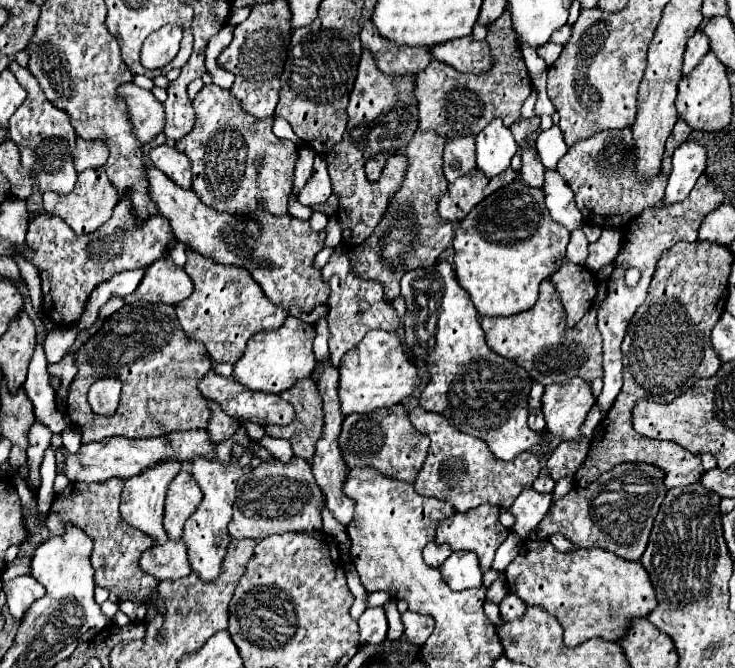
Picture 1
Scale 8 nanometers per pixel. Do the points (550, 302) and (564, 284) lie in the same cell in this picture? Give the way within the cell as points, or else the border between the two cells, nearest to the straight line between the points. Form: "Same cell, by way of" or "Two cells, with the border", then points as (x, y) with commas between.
Two cells, with the border (550, 278), (551, 284), (561, 297), (566, 312), (567, 328), (574, 328), (583, 319), (583, 316), (594, 307)

